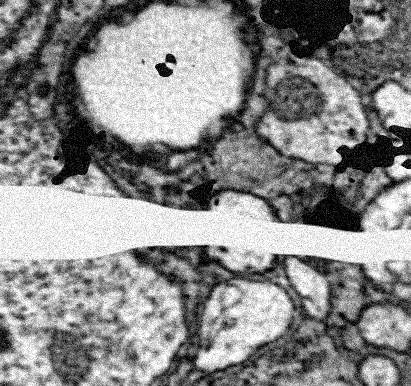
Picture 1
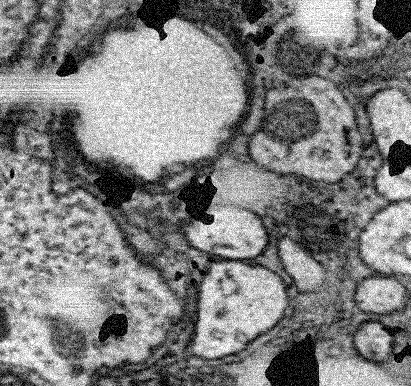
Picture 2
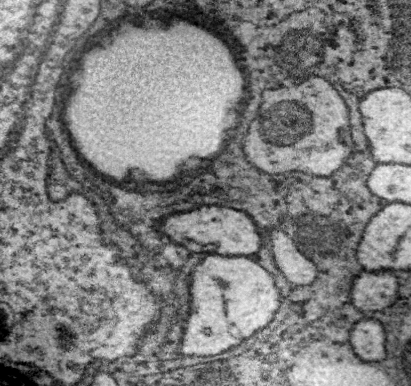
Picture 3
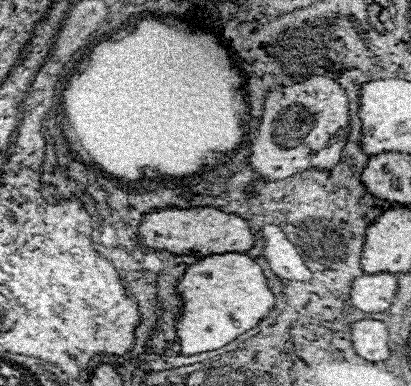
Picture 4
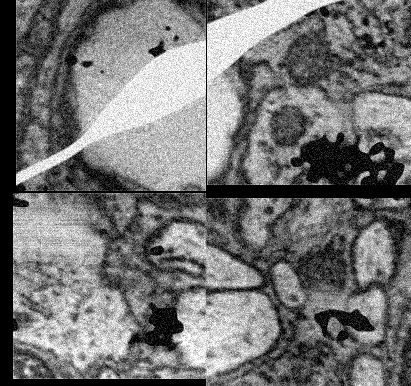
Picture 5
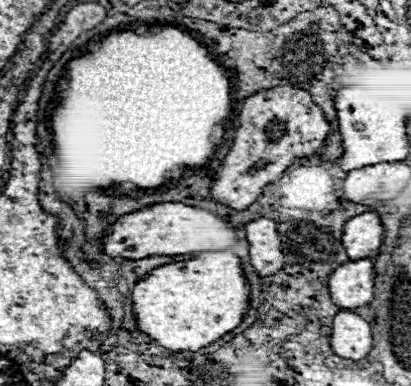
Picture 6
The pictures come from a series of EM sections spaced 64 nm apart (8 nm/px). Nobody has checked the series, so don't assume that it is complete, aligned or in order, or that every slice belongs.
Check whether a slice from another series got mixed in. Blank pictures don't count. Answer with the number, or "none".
none

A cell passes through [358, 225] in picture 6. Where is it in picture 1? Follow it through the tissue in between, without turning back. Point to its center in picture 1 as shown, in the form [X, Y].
[400, 203]

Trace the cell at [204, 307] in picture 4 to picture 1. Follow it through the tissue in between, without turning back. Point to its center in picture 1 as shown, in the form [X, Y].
[231, 334]

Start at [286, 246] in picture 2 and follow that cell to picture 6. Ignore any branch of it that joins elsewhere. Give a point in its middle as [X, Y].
[265, 254]

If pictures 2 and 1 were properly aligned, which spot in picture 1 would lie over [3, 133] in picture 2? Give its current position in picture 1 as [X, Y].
[3, 116]

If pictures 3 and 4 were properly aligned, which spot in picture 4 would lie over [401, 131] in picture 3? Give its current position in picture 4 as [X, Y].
[405, 118]

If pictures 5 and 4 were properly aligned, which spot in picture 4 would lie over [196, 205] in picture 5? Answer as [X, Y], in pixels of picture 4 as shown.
[168, 188]

